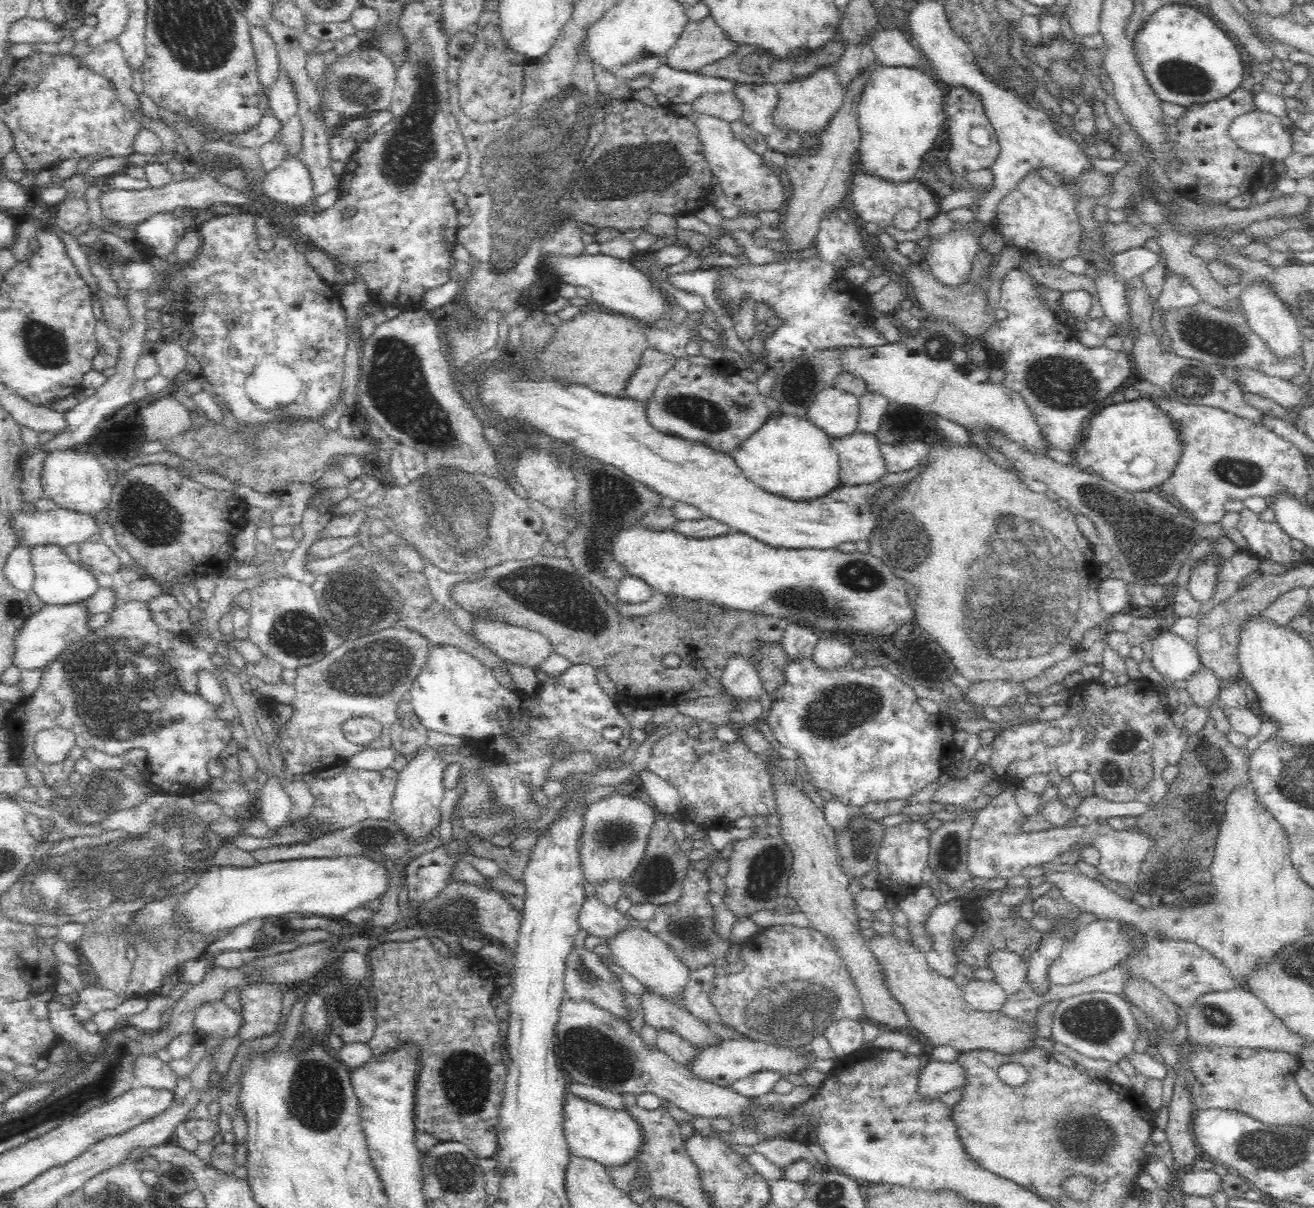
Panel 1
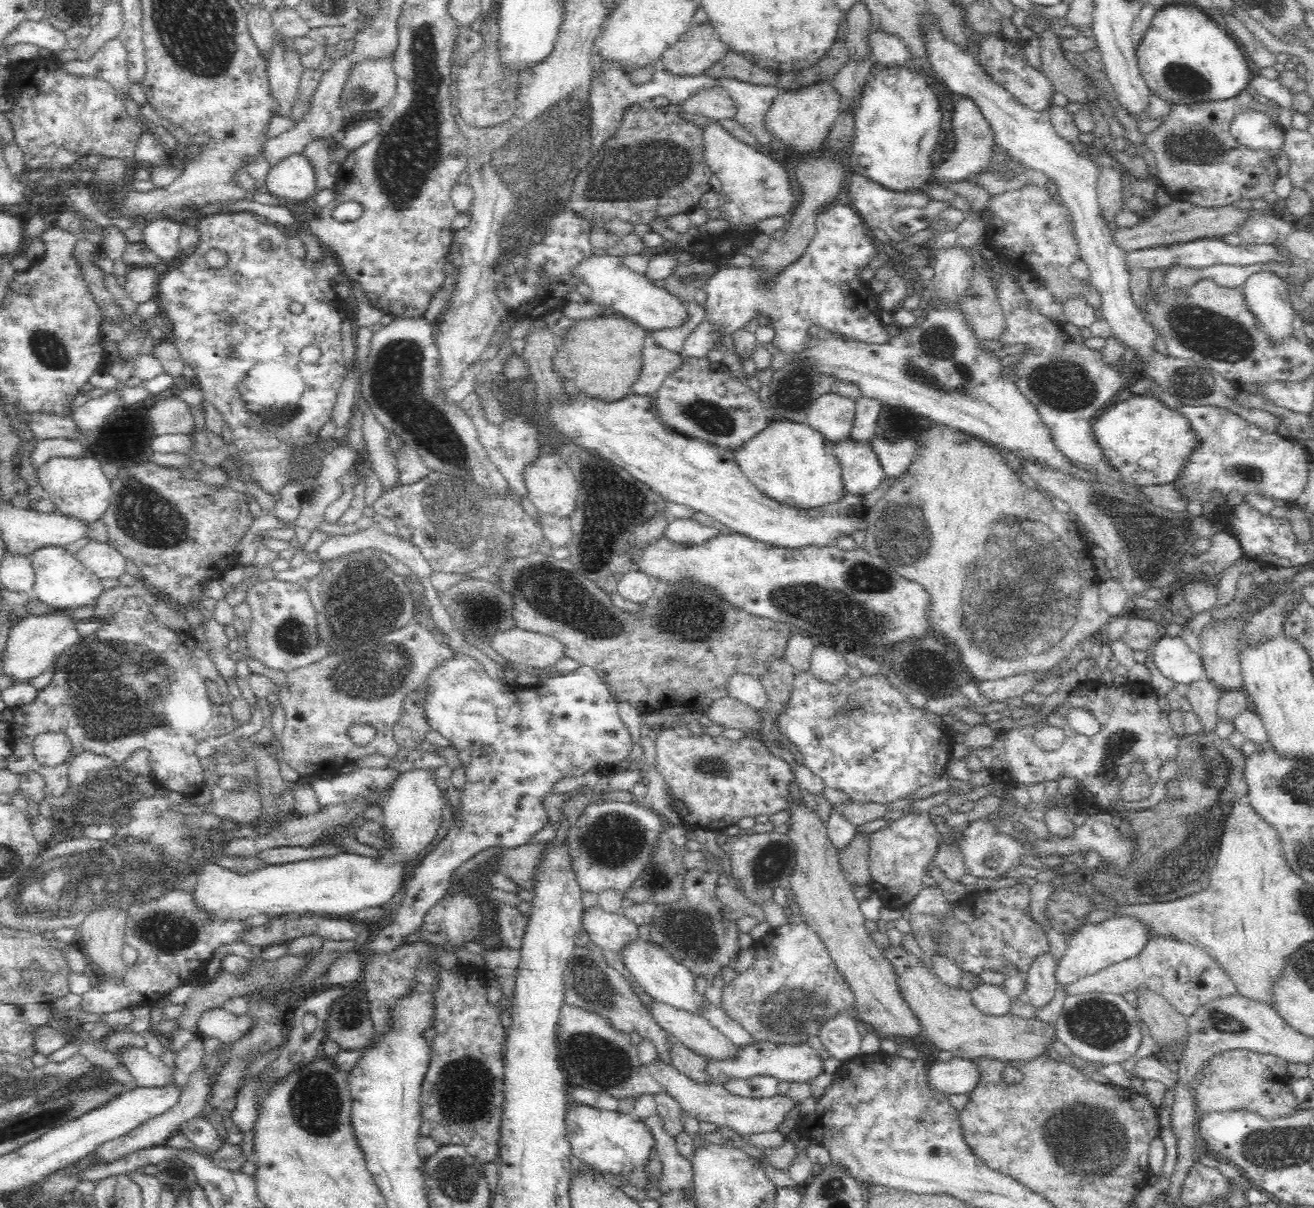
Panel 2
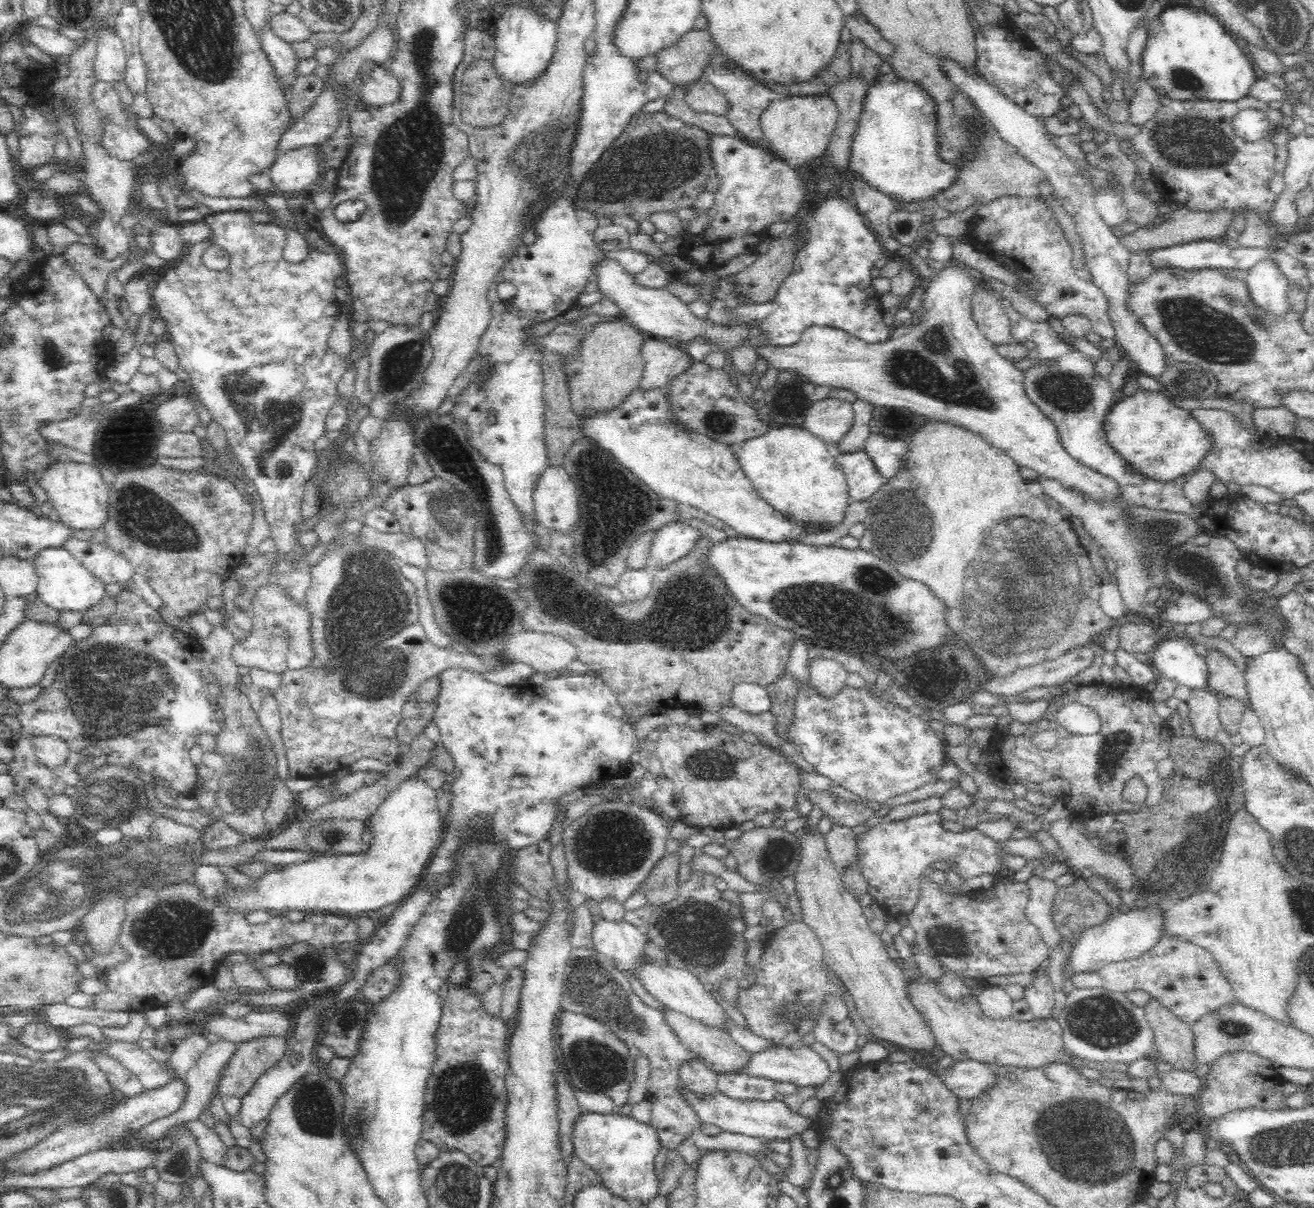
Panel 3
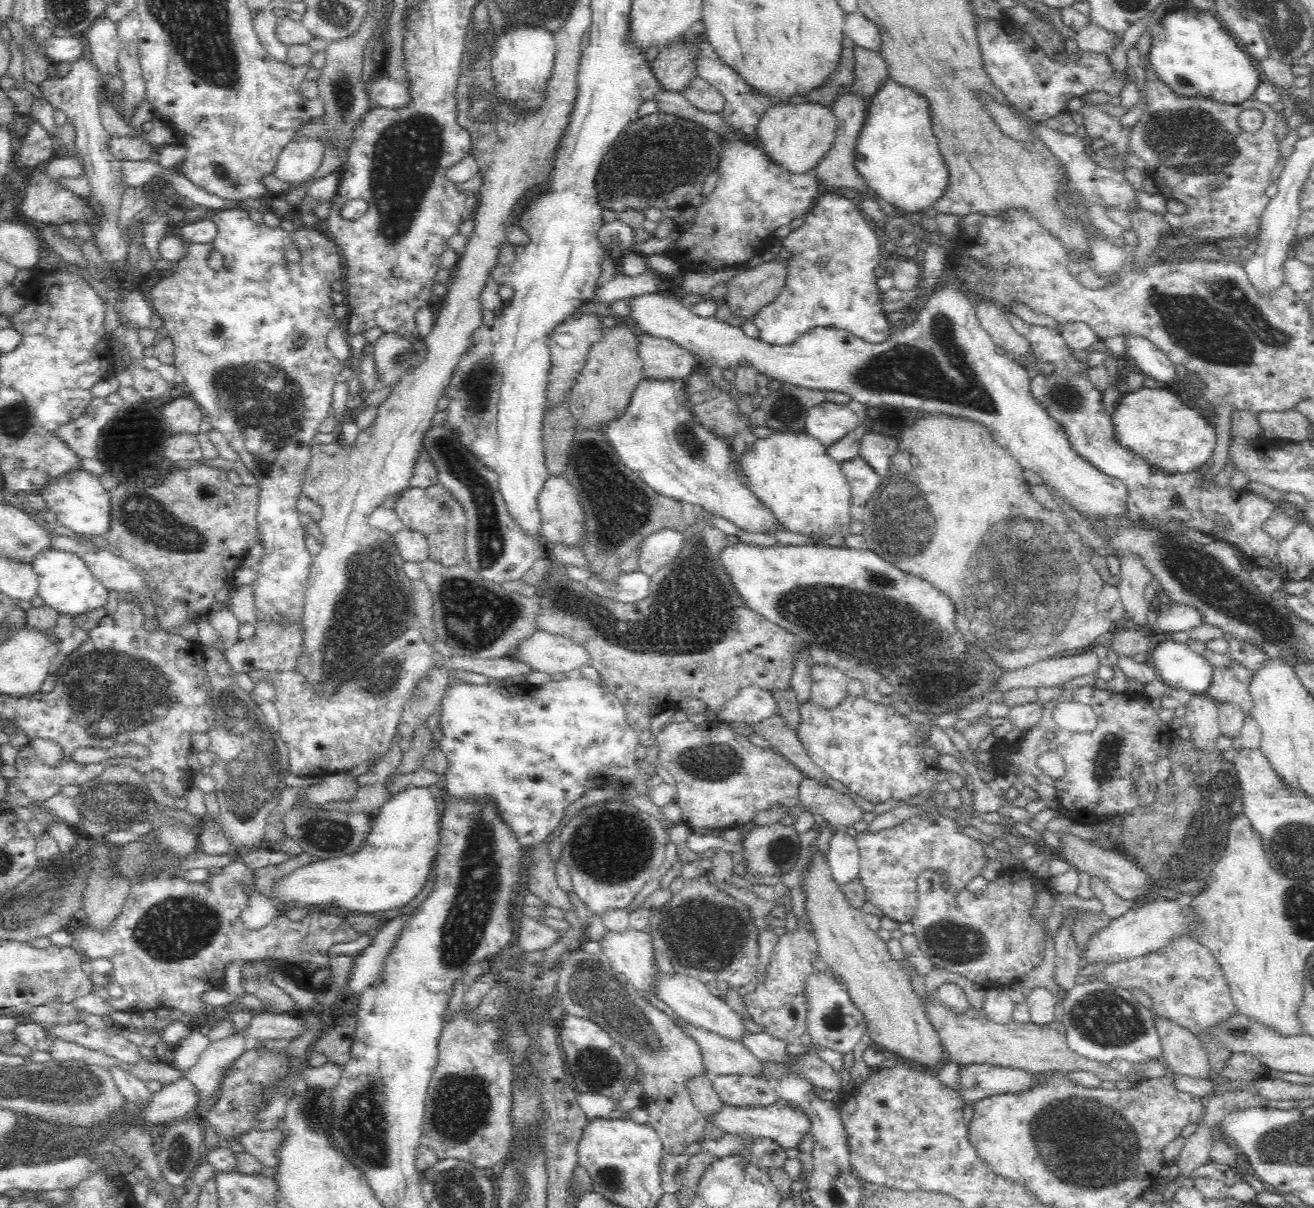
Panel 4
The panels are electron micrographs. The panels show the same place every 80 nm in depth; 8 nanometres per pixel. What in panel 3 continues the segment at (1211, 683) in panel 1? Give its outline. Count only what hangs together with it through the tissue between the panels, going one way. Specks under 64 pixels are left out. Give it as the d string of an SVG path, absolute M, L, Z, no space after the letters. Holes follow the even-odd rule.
M1191 690L1187 700L1187 721L1192 725L1193 736L1200 742L1215 742L1221 729L1219 697L1207 690Z

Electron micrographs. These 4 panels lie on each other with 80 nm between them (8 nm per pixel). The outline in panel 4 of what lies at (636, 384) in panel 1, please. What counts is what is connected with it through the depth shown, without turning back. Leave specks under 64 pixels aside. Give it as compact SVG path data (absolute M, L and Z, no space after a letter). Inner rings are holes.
M640 332L637 350L647 378L686 378L699 365L698 358L688 349L666 337Z

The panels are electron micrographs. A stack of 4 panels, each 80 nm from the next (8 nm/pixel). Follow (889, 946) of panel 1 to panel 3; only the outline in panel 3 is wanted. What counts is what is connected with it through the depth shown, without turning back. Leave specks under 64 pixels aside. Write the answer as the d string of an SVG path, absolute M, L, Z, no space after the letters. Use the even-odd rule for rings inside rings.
M923 975L918 980L908 982L910 1000L936 1035L941 1054L948 1054L955 1061L976 1060L991 1066L1026 1070L1038 1070L1050 1064L1074 1064L1074 1055L1062 1040L1062 1027L1056 1018L1016 1021L1011 1017L992 1020L982 1012L979 1002L972 995L962 998L962 1002L952 1002L942 996L936 981Z

